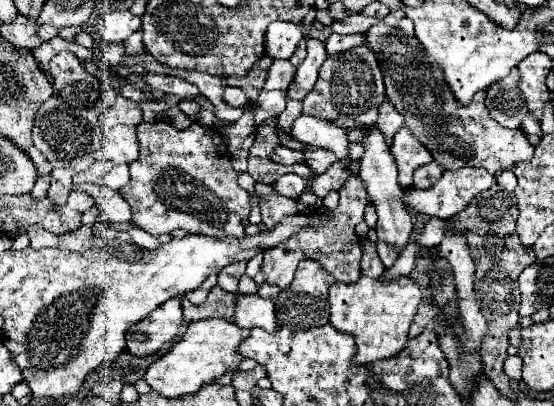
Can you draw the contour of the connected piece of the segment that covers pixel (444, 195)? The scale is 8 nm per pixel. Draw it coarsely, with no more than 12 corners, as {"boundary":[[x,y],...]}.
{"boundary":[[480,168],[446,170],[428,190],[406,192],[408,208],[448,220],[494,176]]}

